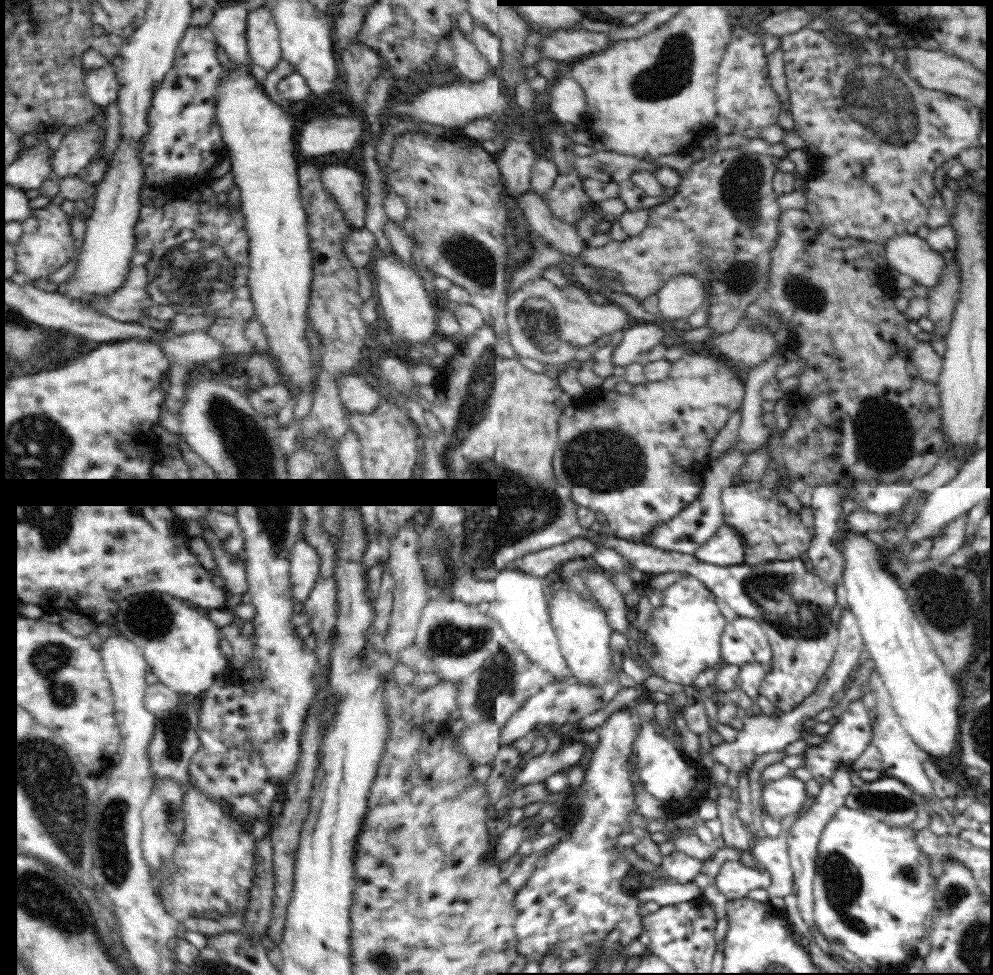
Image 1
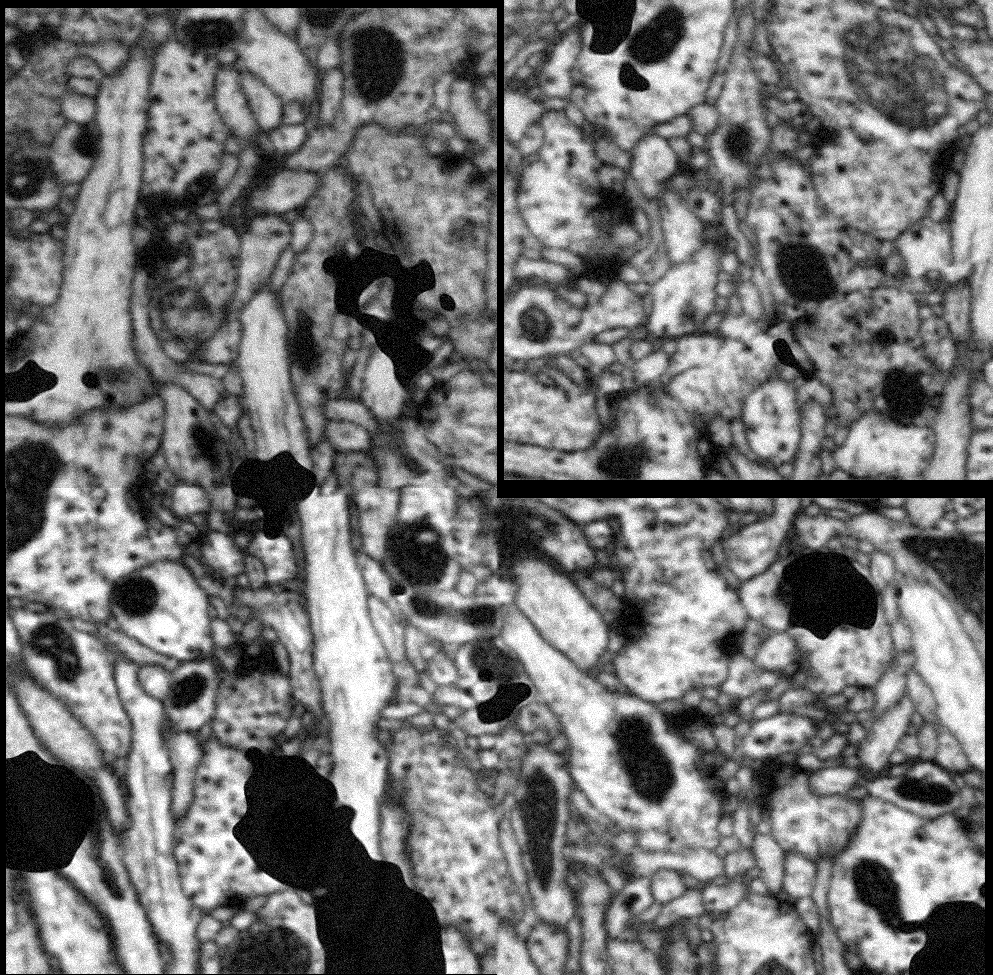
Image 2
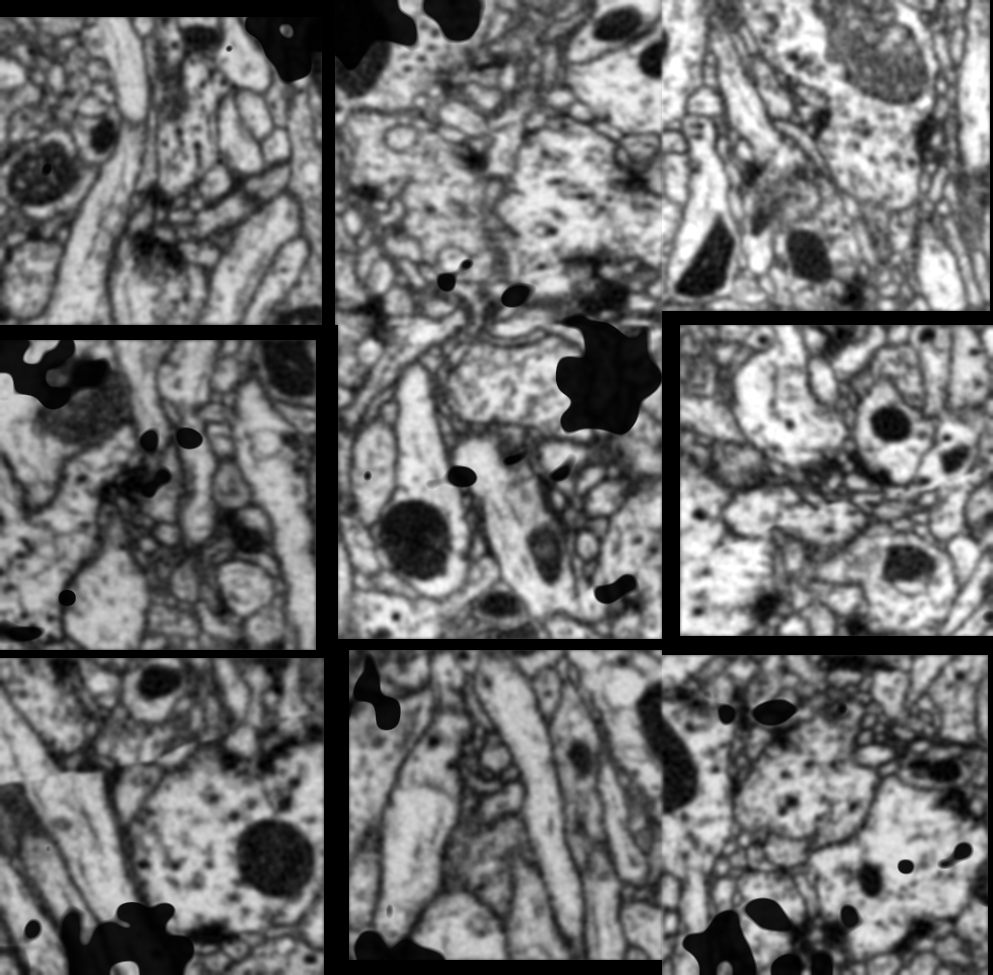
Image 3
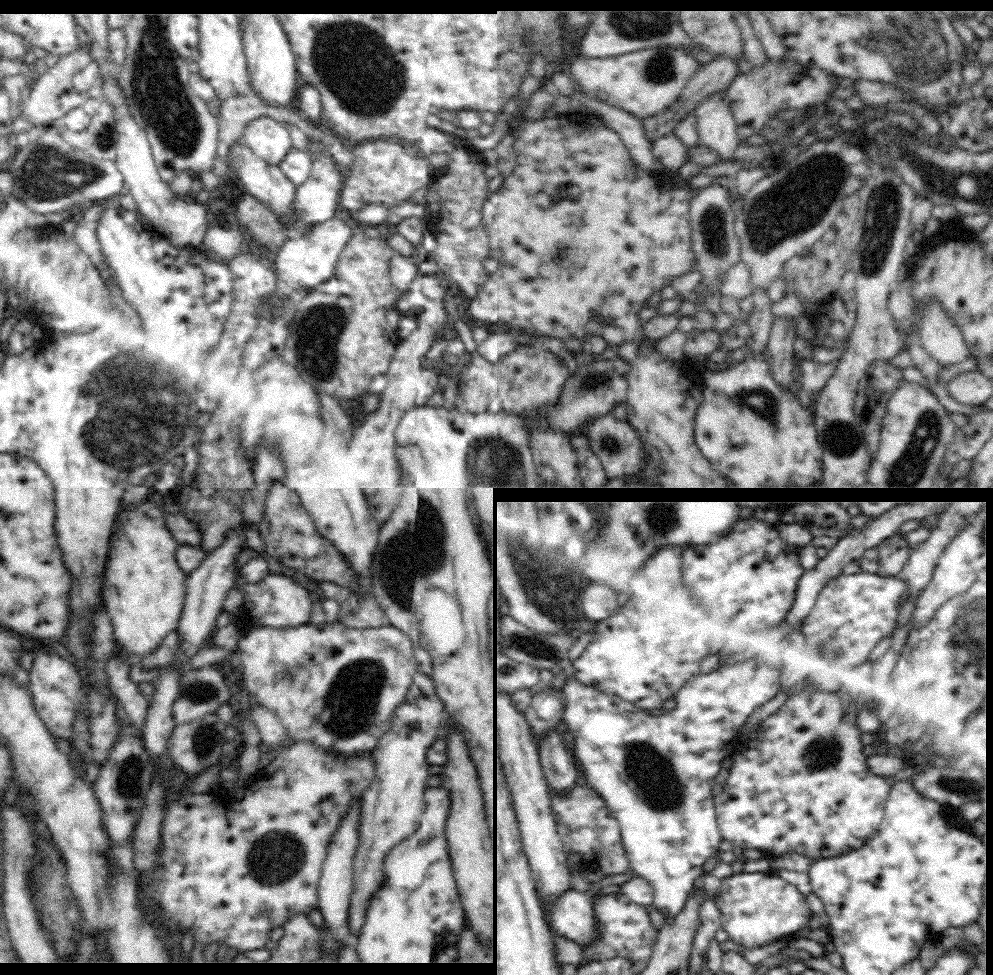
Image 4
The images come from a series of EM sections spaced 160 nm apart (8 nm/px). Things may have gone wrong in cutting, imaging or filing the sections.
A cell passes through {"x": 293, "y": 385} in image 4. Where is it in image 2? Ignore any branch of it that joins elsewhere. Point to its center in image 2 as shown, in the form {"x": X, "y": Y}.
{"x": 682, "y": 622}

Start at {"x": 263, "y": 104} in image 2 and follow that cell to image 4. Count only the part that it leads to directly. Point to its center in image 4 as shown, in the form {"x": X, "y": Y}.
{"x": 268, "y": 139}

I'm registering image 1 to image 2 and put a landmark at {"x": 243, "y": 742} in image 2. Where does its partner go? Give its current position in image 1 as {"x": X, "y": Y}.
{"x": 232, "y": 774}

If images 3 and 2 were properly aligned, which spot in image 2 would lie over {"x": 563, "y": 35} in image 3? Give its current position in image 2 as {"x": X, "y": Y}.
{"x": 564, "y": 31}

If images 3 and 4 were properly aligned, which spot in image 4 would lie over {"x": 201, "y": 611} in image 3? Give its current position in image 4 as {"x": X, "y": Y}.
{"x": 234, "y": 622}

